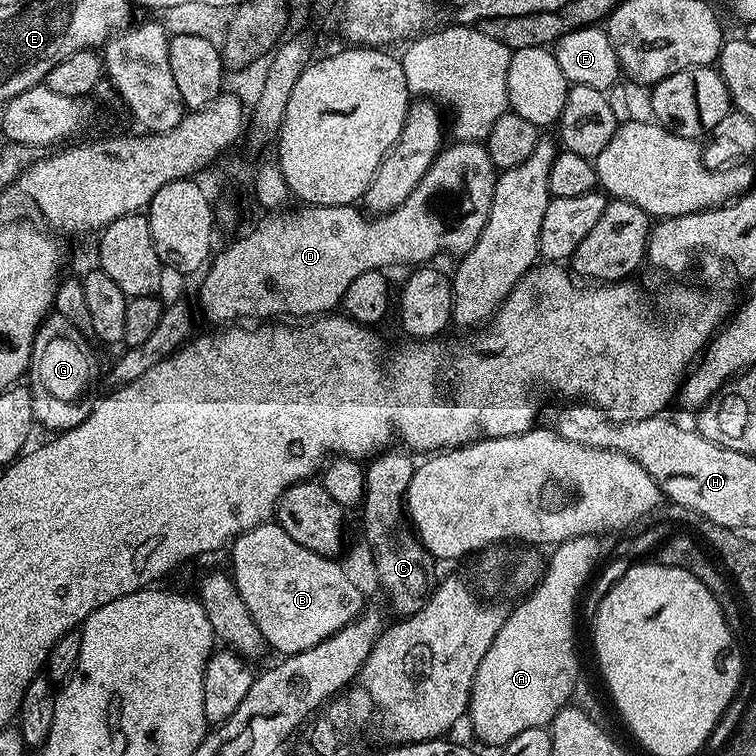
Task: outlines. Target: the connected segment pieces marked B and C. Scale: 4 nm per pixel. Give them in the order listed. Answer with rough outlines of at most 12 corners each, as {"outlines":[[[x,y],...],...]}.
{"outlines":[[[280,524],[231,541],[265,645],[318,646],[365,611],[341,561]],[[384,450],[364,468],[364,536],[376,580],[406,617],[434,560],[406,519],[416,464]]]}

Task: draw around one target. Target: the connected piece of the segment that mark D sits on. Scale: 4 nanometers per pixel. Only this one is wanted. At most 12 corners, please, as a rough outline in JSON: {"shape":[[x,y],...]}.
{"shape":[[450,144],[402,206],[281,211],[217,251],[216,326],[323,316],[358,274],[459,258],[498,172]]}

